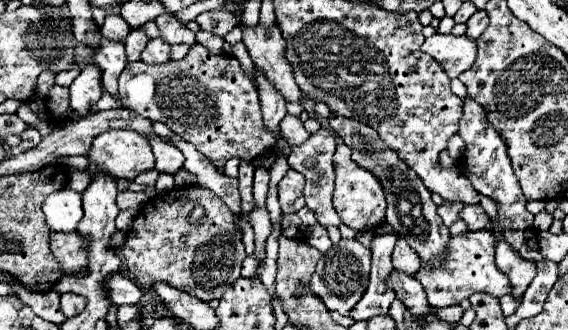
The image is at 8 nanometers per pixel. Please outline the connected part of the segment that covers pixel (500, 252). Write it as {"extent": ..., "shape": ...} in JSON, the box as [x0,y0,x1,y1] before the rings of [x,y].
{"extent":[495,240,535,296],"shape":[[[497,240],[495,244],[497,252],[497,266],[501,272],[505,272],[513,284],[513,296],[521,296],[531,280],[535,278],[535,262],[523,260],[505,240]]]}

